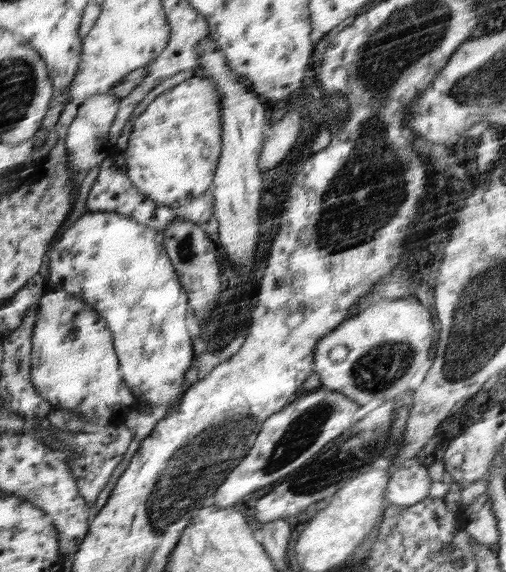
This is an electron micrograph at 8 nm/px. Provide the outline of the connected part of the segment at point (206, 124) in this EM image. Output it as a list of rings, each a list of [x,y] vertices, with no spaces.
[[[193,76],[191,79],[184,83],[175,85],[173,89],[169,89],[157,97],[148,106],[148,108],[141,114],[139,119],[136,120],[133,126],[133,132],[130,135],[129,145],[124,155],[128,161],[130,169],[130,178],[134,181],[134,184],[143,192],[146,193],[150,198],[153,198],[159,205],[171,206],[172,208],[181,207],[182,205],[188,204],[191,201],[191,197],[199,197],[201,193],[205,194],[205,191],[209,189],[209,183],[214,181],[213,175],[216,175],[219,156],[222,153],[222,132],[223,132],[223,97],[215,91],[215,85],[209,81],[209,79],[202,79]]]

